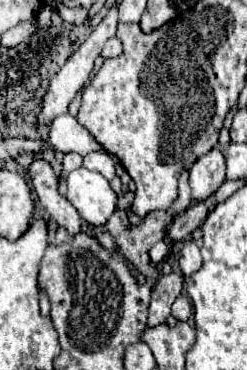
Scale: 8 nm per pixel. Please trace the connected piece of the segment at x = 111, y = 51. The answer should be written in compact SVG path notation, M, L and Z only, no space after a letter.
M111 37L111 39L105 43L101 55L103 55L103 57L117 57L121 51L123 51L123 49L121 49L121 41L119 41L117 37Z

